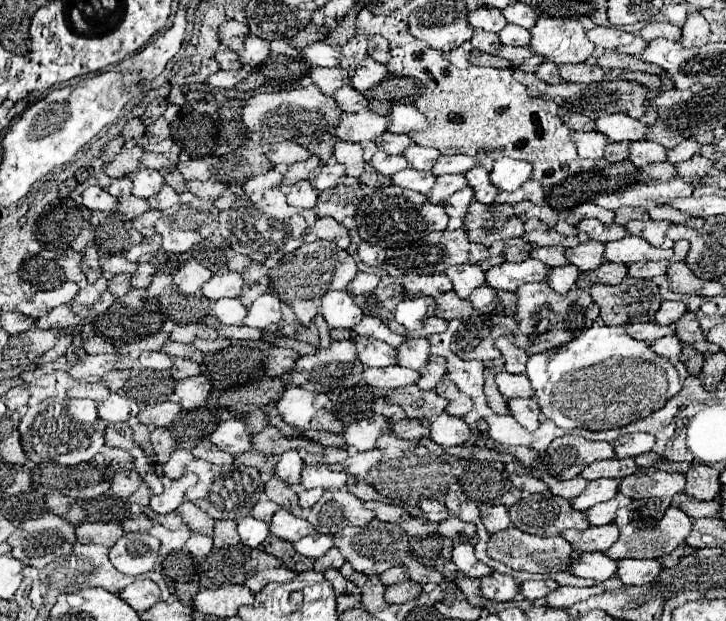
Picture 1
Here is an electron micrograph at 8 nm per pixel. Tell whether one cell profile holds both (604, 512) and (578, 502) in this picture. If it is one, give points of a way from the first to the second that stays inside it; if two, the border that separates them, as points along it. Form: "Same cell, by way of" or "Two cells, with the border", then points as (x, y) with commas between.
Two cells, with the border (585, 512), (587, 511), (587, 509), (590, 509), (591, 507), (598, 505), (599, 503), (610, 501), (619, 492)

